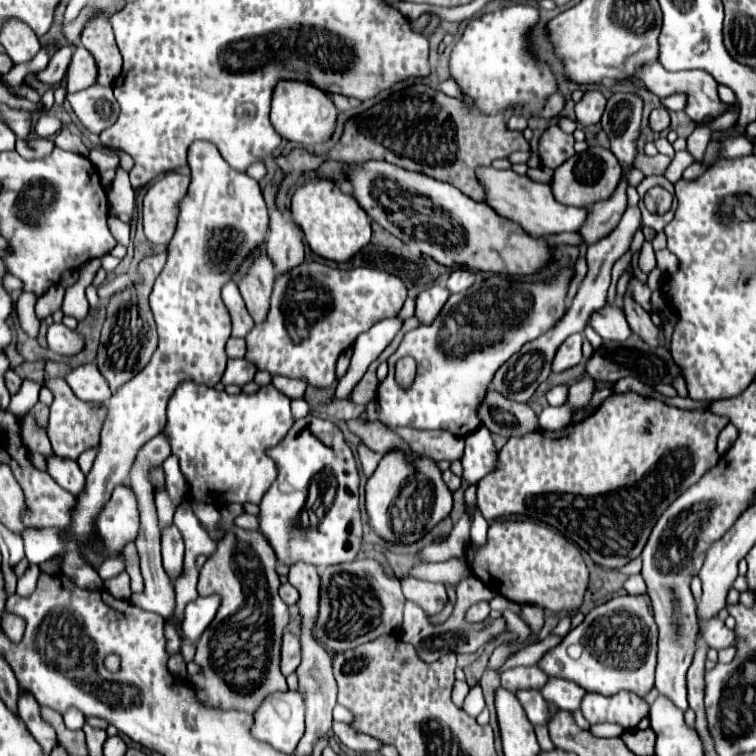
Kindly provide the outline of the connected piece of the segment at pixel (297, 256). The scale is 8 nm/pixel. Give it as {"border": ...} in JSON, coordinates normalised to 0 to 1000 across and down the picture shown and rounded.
{"border":[[[362,274],[357,279],[357,306],[352,316],[354,340],[362,348],[362,361],[378,361],[378,356],[386,356],[397,351],[405,343],[402,332],[402,308],[392,298],[384,274],[368,276]]]}

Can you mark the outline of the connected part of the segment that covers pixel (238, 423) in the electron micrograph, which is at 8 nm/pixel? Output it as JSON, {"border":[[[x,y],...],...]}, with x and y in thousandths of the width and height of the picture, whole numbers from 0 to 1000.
{"border":[[[241,504],[222,533],[222,557],[217,565],[217,575],[228,591],[228,602],[238,607],[241,628],[251,644],[251,655],[257,663],[267,665],[344,665],[352,647],[368,631],[368,615],[360,604],[354,604],[352,594],[368,589],[373,578],[389,562],[389,552],[384,544],[384,528],[370,520],[362,509],[349,509],[339,520],[315,520],[302,522],[299,517],[286,517],[283,512],[262,509],[259,504]]]}

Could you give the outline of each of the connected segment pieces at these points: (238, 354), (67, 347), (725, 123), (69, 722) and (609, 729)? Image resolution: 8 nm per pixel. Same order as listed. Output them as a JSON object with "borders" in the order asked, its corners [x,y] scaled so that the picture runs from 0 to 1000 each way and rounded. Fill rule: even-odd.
{"borders":[[[[304,446],[299,456],[299,467],[303,474],[321,474],[325,470],[325,448]]],[[[69,427],[63,433],[63,462],[79,470],[98,470],[111,459],[108,446],[101,438],[85,433],[85,427]]],[[[972,134],[963,148],[950,155],[950,157],[939,160],[939,163],[937,163],[937,168],[942,168],[944,173],[960,173],[963,168],[968,168],[968,165],[974,163],[976,157],[974,156],[974,151],[978,149],[978,144],[978,138]]],[[[90,938],[85,943],[85,956],[90,964],[108,964],[111,959],[111,946],[103,943],[103,938]]],[[[791,956],[791,959],[780,962],[780,970],[786,975],[817,975],[817,972],[823,972],[823,967],[825,964],[812,956]]]]}

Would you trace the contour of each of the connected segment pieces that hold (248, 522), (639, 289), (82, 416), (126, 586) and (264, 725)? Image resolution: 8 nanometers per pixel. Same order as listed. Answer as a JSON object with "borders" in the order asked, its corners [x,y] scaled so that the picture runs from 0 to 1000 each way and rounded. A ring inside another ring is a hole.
{"borders":[[[[321,679],[310,688],[310,693],[313,697],[328,700],[328,701],[341,701],[343,690],[341,685],[336,681],[328,679]]],[[[836,366],[836,372],[831,374],[831,385],[833,385],[833,377],[836,377],[836,385],[839,385],[839,398],[861,415],[862,409],[860,407],[860,398],[857,397],[857,393],[860,393],[857,385],[860,385],[860,382],[857,382],[854,377],[849,377],[847,372],[841,372],[841,366]]],[[[63,501],[61,504],[61,512],[71,522],[71,530],[66,536],[63,562],[61,562],[61,570],[63,570],[63,581],[69,586],[69,594],[79,604],[101,607],[111,594],[116,594],[122,589],[130,589],[132,565],[135,565],[135,557],[138,557],[140,544],[143,544],[140,541],[140,533],[111,533],[111,530],[106,530],[95,520],[93,509],[85,501]]],[[[161,755],[159,761],[153,761],[153,763],[143,766],[143,769],[138,769],[138,779],[140,779],[148,790],[169,795],[169,792],[172,792],[172,787],[175,787],[169,758],[167,758],[167,755]]],[[[397,914],[360,917],[339,940],[333,972],[373,996],[389,996],[402,972],[402,922]]]]}

